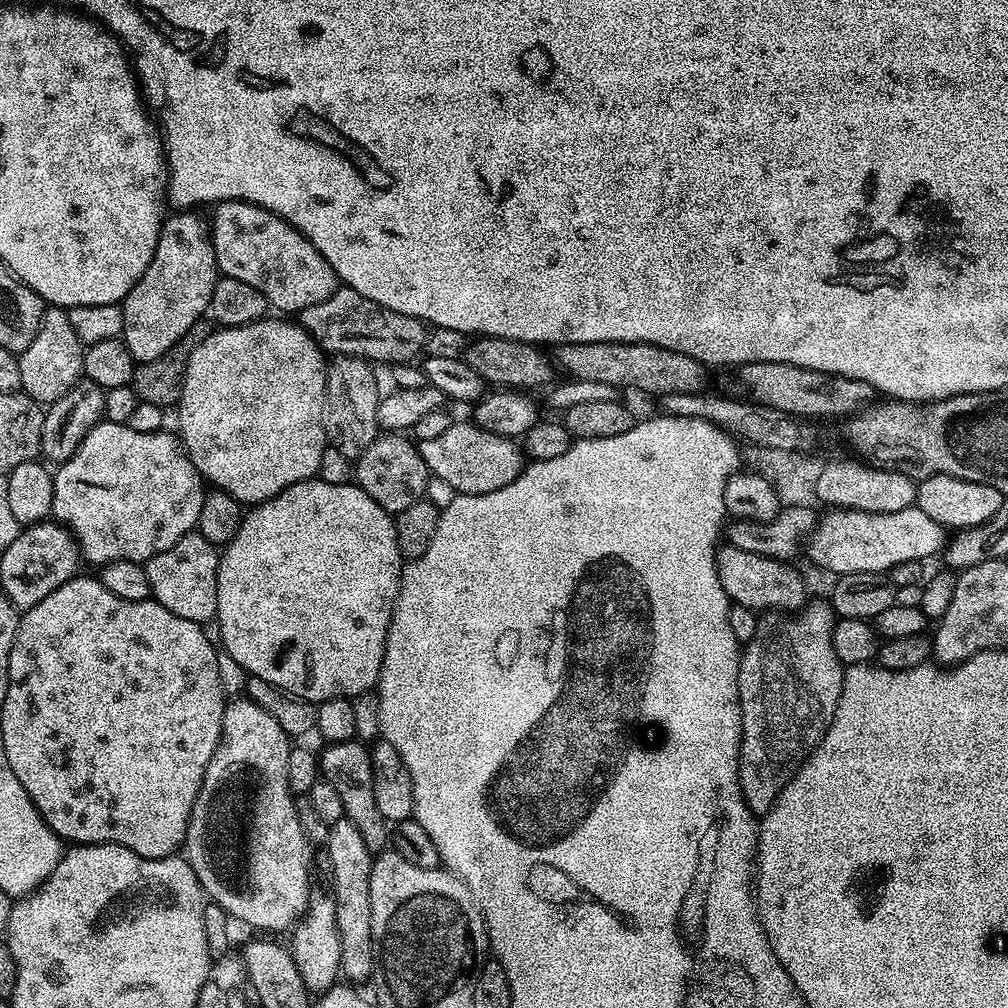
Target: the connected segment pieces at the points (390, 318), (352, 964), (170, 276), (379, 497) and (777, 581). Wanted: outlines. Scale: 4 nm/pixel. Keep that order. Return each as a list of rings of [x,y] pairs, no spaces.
[[[347,286],[337,287],[326,302],[318,302],[318,306],[310,306],[299,313],[299,323],[308,329],[325,354],[338,356],[357,356],[377,365],[405,364],[415,361],[415,356],[425,351],[430,328],[423,320],[410,314],[398,314],[394,310],[386,310],[386,306],[378,306],[378,302],[370,302],[358,290]]]
[[[339,820],[331,824],[327,832],[328,864],[332,867],[330,895],[336,901],[340,970],[345,981],[361,986],[373,979],[376,967],[376,951],[372,945],[370,926],[370,870],[374,856],[366,850],[366,842],[362,842],[362,834],[358,834],[358,826],[354,826],[354,822]]]
[[[180,210],[172,214],[176,216],[169,215],[165,219],[158,238],[158,246],[154,250],[154,258],[150,258],[150,266],[146,266],[146,274],[142,274],[134,290],[130,290],[130,294],[126,294],[126,298],[122,301],[124,310],[122,339],[130,350],[132,359],[139,363],[145,364],[154,358],[162,358],[162,354],[166,354],[166,350],[170,350],[170,346],[174,346],[174,342],[178,342],[178,338],[182,338],[182,334],[186,334],[186,330],[190,330],[190,326],[194,326],[194,322],[208,311],[210,294],[214,294],[214,286],[218,279],[218,269],[209,221],[205,217],[203,220],[202,217],[195,216],[196,214],[192,210]]]
[[[404,434],[377,435],[376,441],[354,460],[354,483],[366,494],[370,494],[378,506],[393,514],[425,499],[428,480],[430,473],[419,447]]]
[[[727,542],[716,550],[716,569],[722,590],[726,590],[731,603],[753,610],[796,610],[805,603],[804,580],[794,565],[786,560],[750,554],[750,550],[738,550],[738,546]]]

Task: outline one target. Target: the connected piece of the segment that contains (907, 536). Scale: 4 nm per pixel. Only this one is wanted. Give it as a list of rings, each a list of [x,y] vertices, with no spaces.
[[[915,506],[894,510],[894,514],[874,514],[862,510],[838,508],[828,510],[817,519],[816,526],[806,540],[808,556],[820,568],[840,576],[855,572],[887,573],[898,562],[927,561],[946,544],[946,529],[934,518],[922,514]]]

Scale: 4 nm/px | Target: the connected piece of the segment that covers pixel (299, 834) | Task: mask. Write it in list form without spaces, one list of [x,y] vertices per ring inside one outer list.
[[[247,698],[229,699],[224,705],[220,745],[210,758],[210,766],[206,766],[204,781],[200,787],[198,798],[194,802],[194,810],[190,814],[190,822],[182,845],[188,865],[194,870],[200,885],[204,887],[205,897],[211,903],[222,906],[222,910],[226,910],[233,921],[241,920],[242,923],[249,924],[252,928],[265,928],[268,931],[265,933],[268,934],[276,934],[272,932],[278,931],[279,928],[288,930],[295,925],[308,905],[310,891],[310,885],[308,885],[308,840],[304,837],[307,836],[306,830],[298,818],[294,793],[290,790],[286,778],[286,758],[290,758],[290,738],[284,733],[282,726],[278,726],[278,722],[274,722],[274,718],[270,718],[270,714],[266,714],[266,710],[262,710],[262,706],[258,706],[252,700]]]

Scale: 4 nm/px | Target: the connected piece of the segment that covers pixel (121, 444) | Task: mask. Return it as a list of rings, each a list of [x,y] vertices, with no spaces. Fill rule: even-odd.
[[[101,422],[93,426],[90,434],[86,434],[82,446],[78,446],[76,453],[55,469],[52,478],[54,498],[52,499],[51,515],[75,536],[83,559],[87,563],[89,560],[90,563],[96,564],[95,566],[103,566],[115,560],[129,560],[135,564],[144,564],[150,558],[162,554],[162,550],[170,550],[170,546],[174,546],[174,542],[178,542],[178,538],[182,538],[195,529],[198,522],[198,514],[202,511],[202,498],[206,491],[206,481],[194,466],[194,462],[190,462],[183,443],[173,433],[172,436],[168,433],[168,430],[151,432],[150,434],[138,434],[138,430],[130,430],[127,424]]]

